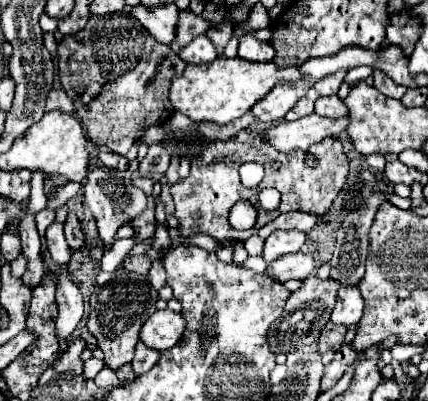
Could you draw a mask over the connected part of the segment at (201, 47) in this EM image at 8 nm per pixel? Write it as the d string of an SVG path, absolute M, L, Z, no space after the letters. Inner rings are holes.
M201 34L191 44L179 50L179 58L183 58L185 64L209 64L217 58L217 52L211 40L205 34Z

